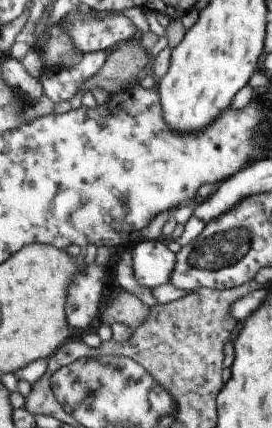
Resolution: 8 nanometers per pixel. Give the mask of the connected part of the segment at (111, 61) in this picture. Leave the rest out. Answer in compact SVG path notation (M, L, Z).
M139 39L125 40L107 51L104 64L90 79L86 79L79 89L103 89L107 94L117 94L120 90L136 84L136 75L148 63L148 53L141 47Z

